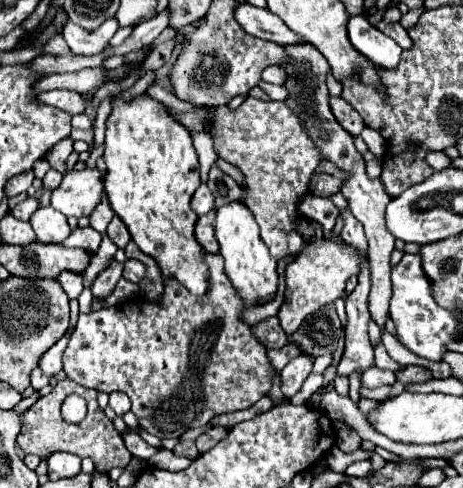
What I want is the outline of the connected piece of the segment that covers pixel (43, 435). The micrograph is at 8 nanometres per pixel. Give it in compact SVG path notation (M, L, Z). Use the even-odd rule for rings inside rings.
M72 380L58 382L56 388L50 394L42 396L32 408L28 408L24 412L24 426L22 426L16 442L24 450L24 454L36 454L40 458L48 458L50 454L54 454L58 450L72 452L72 454L76 454L80 458L90 456L94 460L98 472L108 472L114 466L126 468L128 462L132 460L132 454L126 452L126 446L122 442L120 432L114 428L112 420L98 406L96 390L86 390L86 388L78 386L78 384L74 384ZM70 394L82 396L86 400L86 404L88 404L88 414L80 424L68 424L68 422L64 422L64 418L60 414L60 406L62 406L64 398L70 396Z

